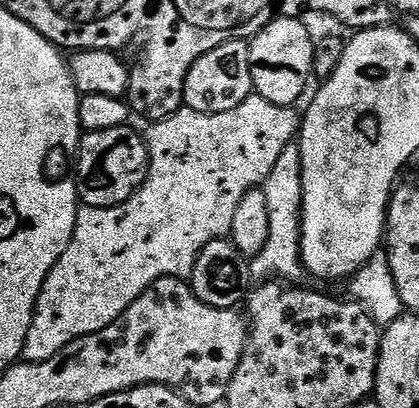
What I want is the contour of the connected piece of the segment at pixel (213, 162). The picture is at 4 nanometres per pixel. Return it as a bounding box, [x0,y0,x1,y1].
[23,94,299,364]

